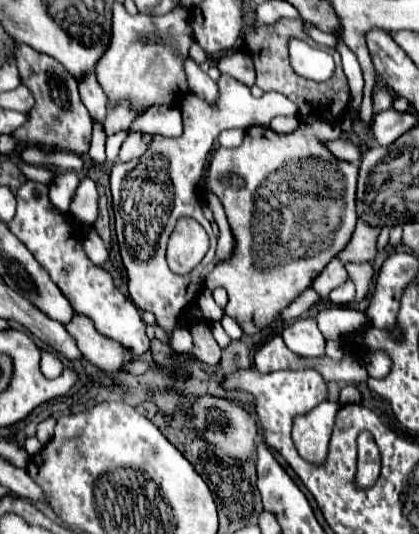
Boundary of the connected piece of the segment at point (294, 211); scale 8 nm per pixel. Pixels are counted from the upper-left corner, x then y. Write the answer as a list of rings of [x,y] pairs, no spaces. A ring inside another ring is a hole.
[[[313,120],[301,122],[293,132],[279,134],[267,126],[253,126],[245,132],[245,140],[237,148],[217,148],[206,175],[209,190],[219,196],[229,226],[235,236],[233,256],[213,268],[207,276],[207,288],[221,286],[229,294],[225,314],[239,322],[245,334],[257,334],[275,322],[275,316],[297,298],[319,272],[347,246],[357,224],[355,216],[355,186],[357,166],[339,160],[325,146],[329,140],[341,136],[337,124]],[[225,176],[237,176],[243,180],[243,188],[223,182]]]

